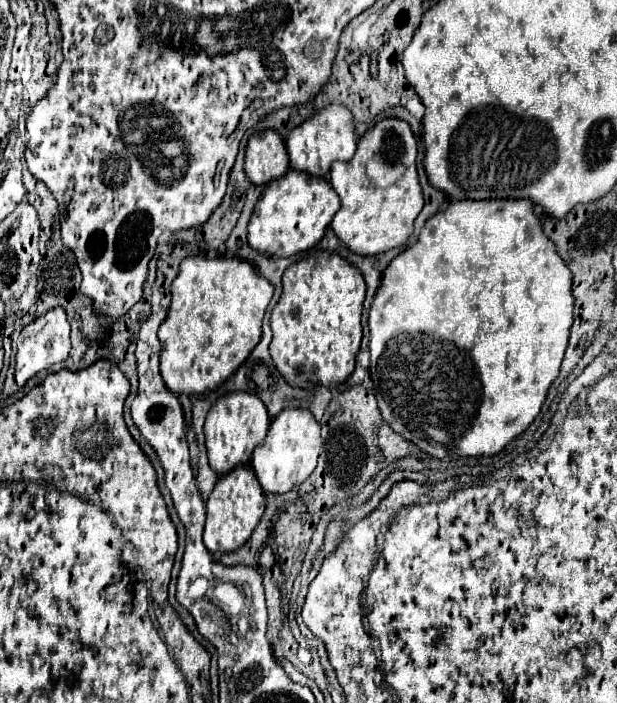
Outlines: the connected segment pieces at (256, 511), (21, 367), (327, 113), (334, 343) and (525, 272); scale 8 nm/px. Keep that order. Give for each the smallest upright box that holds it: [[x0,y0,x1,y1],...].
[[203,465,265,553],[15,307,71,387],[285,103,357,177],[271,251,365,389],[369,199,573,459]]

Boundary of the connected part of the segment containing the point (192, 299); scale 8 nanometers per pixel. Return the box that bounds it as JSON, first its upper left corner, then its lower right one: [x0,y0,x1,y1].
[159,257,273,395]

